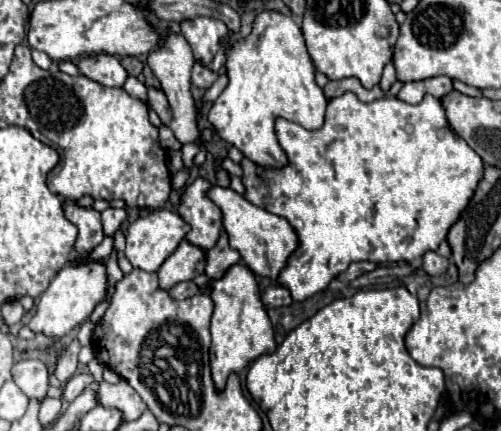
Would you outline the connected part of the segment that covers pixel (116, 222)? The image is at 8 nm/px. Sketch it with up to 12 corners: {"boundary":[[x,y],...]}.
{"boundary":[[106,208],[102,212],[104,236],[114,236],[126,222],[126,210]]}

